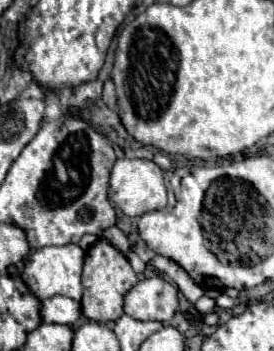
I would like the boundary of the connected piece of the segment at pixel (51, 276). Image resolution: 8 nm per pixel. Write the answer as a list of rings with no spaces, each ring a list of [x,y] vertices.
[[[65,244],[65,246],[45,246],[39,250],[33,250],[27,260],[21,278],[29,286],[29,290],[39,298],[47,300],[55,294],[69,296],[73,300],[81,300],[81,268],[83,268],[83,256],[85,252],[77,244]]]

